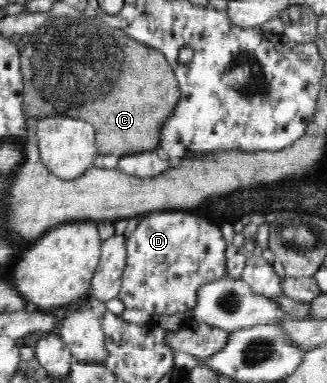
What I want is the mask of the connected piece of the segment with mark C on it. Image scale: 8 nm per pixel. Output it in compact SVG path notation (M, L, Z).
M61 17L48 21L30 34L29 41L20 49L20 62L26 116L39 119L49 113L59 113L65 117L93 121L93 125L97 125L96 139L99 139L96 147L99 154L103 155L121 157L157 149L161 145L161 129L180 101L179 81L164 53L139 43L121 30L107 26L98 17Z

